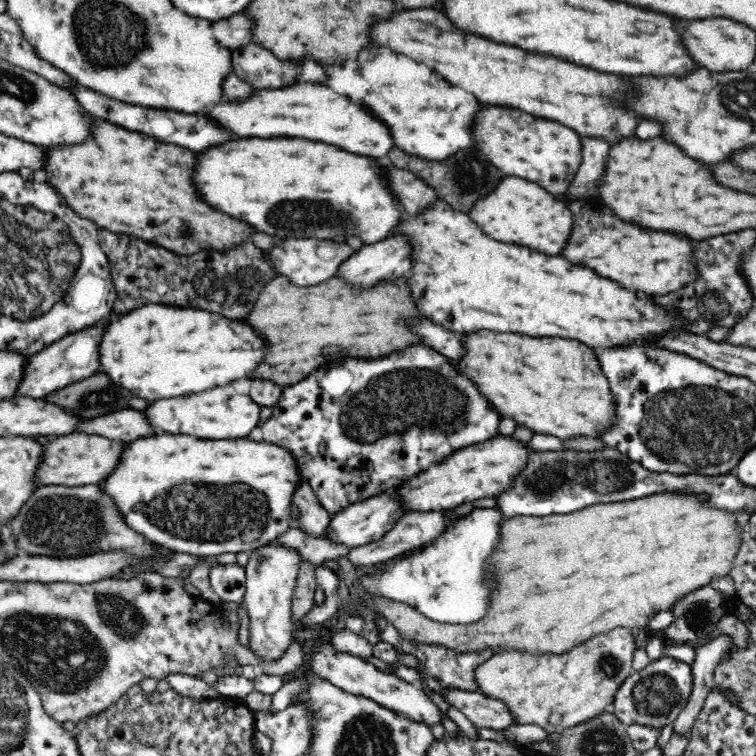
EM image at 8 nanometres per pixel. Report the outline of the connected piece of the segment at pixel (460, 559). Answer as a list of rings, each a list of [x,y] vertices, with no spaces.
[[[476,508],[454,522],[436,540],[424,544],[404,560],[398,560],[388,572],[376,578],[364,578],[364,590],[370,594],[390,596],[408,602],[424,616],[438,622],[474,622],[486,612],[486,590],[480,570],[486,568],[486,556],[492,554],[500,540],[500,520],[504,514],[496,508]]]

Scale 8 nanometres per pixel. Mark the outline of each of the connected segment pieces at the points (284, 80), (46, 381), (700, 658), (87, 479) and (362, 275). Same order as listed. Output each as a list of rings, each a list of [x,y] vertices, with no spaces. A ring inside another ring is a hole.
[[[248,44],[232,52],[234,74],[256,88],[284,88],[300,80],[300,64],[296,60],[276,58],[274,52],[260,44]]]
[[[110,314],[110,318],[104,318],[100,322],[96,322],[94,326],[80,330],[76,334],[70,334],[66,338],[62,338],[60,342],[54,342],[52,346],[44,348],[42,352],[34,354],[28,358],[28,372],[24,382],[18,388],[20,396],[30,396],[30,398],[46,398],[52,392],[58,392],[60,388],[72,386],[76,382],[82,382],[94,374],[102,372],[102,364],[100,364],[100,344],[108,332],[108,326],[112,326],[114,318]]]
[[[722,634],[714,640],[710,640],[706,646],[696,650],[696,658],[690,664],[692,682],[694,682],[692,684],[692,694],[686,702],[686,708],[682,708],[680,716],[674,722],[676,724],[674,734],[690,734],[692,732],[692,726],[698,718],[698,712],[704,706],[704,700],[706,700],[708,692],[716,688],[712,674],[714,674],[714,668],[716,668],[720,656],[728,650],[728,646],[730,646],[730,636]]]
[[[74,432],[64,438],[50,440],[44,446],[46,460],[42,460],[44,466],[40,468],[38,486],[68,486],[68,488],[88,486],[88,484],[100,486],[114,474],[126,448],[128,448],[126,442],[110,440],[110,438],[104,438],[98,434],[88,434],[88,432]]]
[[[394,234],[388,240],[362,246],[350,260],[340,266],[340,276],[352,284],[370,286],[378,280],[404,276],[412,270],[412,242],[406,234]]]

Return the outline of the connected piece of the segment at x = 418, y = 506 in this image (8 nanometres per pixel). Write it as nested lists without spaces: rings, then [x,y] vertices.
[[[496,436],[480,446],[470,446],[448,456],[440,464],[432,464],[426,472],[420,472],[416,478],[396,486],[396,492],[404,500],[406,512],[426,512],[426,510],[454,510],[456,506],[476,502],[482,498],[498,498],[500,494],[514,488],[516,478],[526,470],[532,450],[526,442],[516,440],[514,436]]]

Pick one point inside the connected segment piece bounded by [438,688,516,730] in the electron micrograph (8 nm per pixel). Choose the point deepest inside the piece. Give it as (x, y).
(483, 712)

